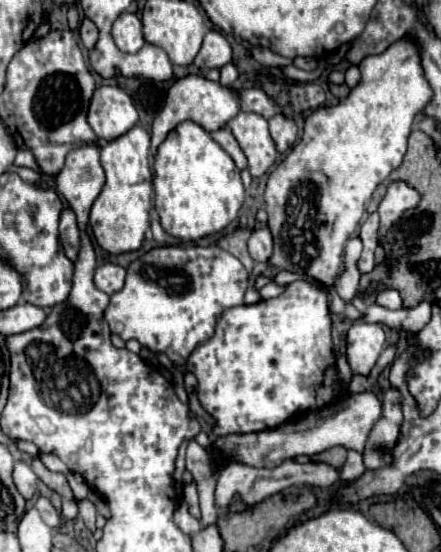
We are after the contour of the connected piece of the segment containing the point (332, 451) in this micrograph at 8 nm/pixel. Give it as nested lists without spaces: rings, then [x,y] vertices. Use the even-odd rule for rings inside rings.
[[[333,446],[329,450],[323,450],[323,452],[311,456],[311,460],[315,460],[315,462],[325,462],[325,464],[331,464],[337,468],[345,464],[345,458],[347,458],[347,450],[343,446]]]

